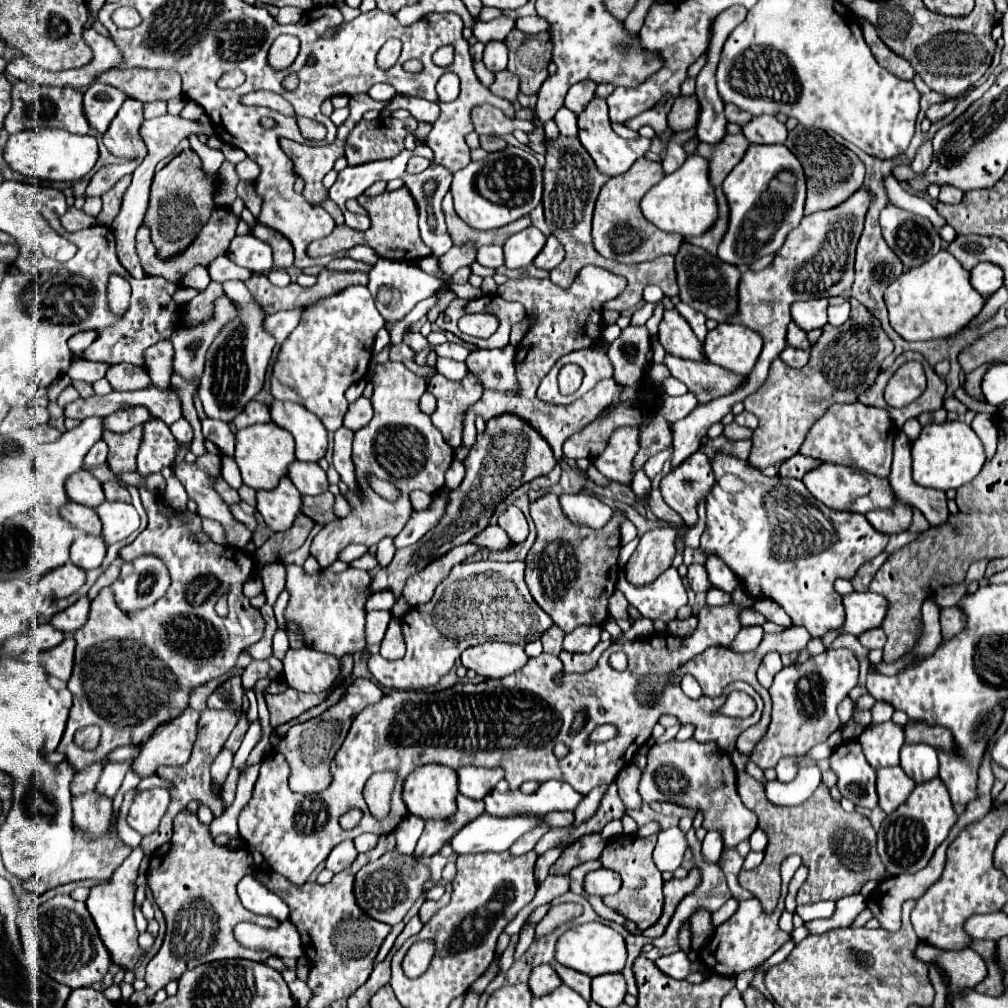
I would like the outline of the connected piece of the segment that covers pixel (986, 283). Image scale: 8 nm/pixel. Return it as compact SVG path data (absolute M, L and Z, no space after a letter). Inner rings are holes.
M984 262L976 266L976 270L972 270L970 282L982 296L992 296L998 288L1004 286L1004 270L1000 266Z

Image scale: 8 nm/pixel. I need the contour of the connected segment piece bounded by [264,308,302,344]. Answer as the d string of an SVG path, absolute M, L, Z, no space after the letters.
M302 308L288 310L288 312L284 310L284 312L276 312L274 316L266 316L264 330L268 330L268 334L272 334L276 338L276 344L282 344L292 334L292 330L298 326L300 312L302 312Z

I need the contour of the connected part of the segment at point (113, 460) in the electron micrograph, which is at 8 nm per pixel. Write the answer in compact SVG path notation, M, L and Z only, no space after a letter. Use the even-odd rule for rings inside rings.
M134 426L124 434L104 430L102 440L108 444L108 466L120 476L124 472L136 472L136 454L144 440L144 426Z

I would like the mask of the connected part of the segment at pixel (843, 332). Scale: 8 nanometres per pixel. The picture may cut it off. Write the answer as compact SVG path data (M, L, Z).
M850 298L850 304L850 318L842 326L826 324L822 328L822 336L812 346L810 362L804 368L788 368L780 358L776 358L770 366L766 384L744 400L744 408L760 420L752 436L748 466L760 470L794 456L814 420L818 420L830 404L856 402L858 396L876 382L880 364L888 354L892 354L894 344L882 330L878 318L872 318L856 298Z

